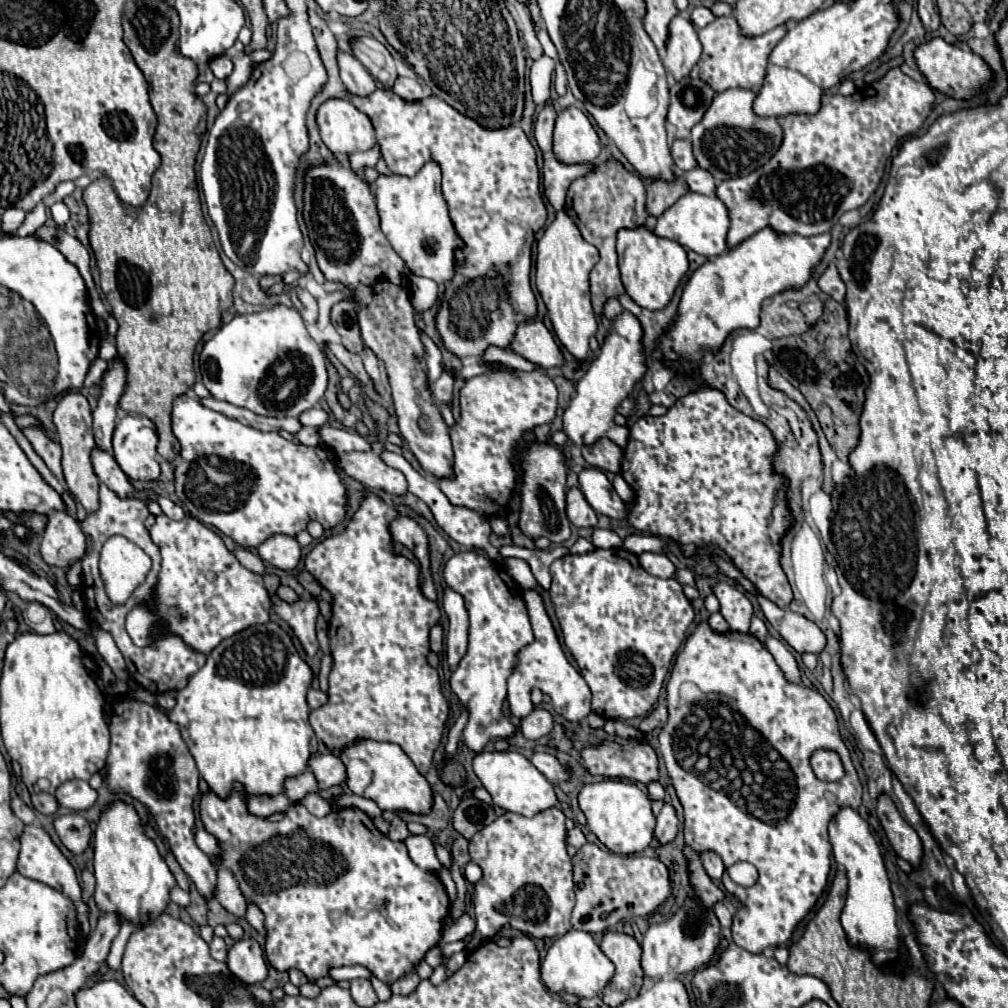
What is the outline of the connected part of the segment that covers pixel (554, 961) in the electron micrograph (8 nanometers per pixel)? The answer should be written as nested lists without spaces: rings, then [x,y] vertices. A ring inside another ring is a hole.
[[[575,929],[555,939],[555,943],[549,947],[541,963],[541,981],[547,987],[547,991],[555,995],[565,991],[565,993],[587,997],[587,999],[597,997],[603,991],[603,987],[609,983],[613,973],[615,973],[613,963],[599,951],[599,945],[593,941],[591,933],[575,931]]]

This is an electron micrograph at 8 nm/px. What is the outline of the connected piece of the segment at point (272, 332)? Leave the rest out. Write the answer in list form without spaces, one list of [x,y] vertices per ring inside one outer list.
[[[277,305],[267,311],[235,315],[205,345],[199,355],[199,369],[205,387],[215,399],[235,407],[245,407],[263,417],[297,417],[319,403],[327,389],[325,355],[311,339],[301,315],[289,307]]]

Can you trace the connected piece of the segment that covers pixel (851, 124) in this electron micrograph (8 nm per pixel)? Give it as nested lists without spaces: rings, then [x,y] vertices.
[[[891,69],[883,79],[857,89],[853,95],[825,95],[821,103],[821,111],[817,115],[787,115],[779,121],[783,129],[783,141],[777,153],[751,175],[721,181],[717,185],[717,197],[725,203],[729,213],[729,249],[737,247],[757,231],[771,227],[773,231],[799,233],[803,237],[819,235],[829,231],[839,217],[849,211],[861,207],[879,187],[885,175],[885,163],[893,153],[893,147],[903,137],[915,135],[933,109],[935,95],[931,87],[921,81],[913,81],[901,69]]]

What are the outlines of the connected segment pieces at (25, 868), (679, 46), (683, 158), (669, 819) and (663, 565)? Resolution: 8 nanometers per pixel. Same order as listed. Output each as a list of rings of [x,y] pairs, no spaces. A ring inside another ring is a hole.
[[[25,825],[23,835],[21,835],[21,851],[19,851],[19,859],[17,859],[17,871],[29,879],[35,879],[39,883],[45,883],[57,891],[61,891],[63,895],[67,895],[77,909],[77,921],[79,921],[79,929],[83,937],[89,937],[91,933],[91,925],[89,925],[89,905],[81,899],[81,887],[75,875],[75,869],[71,867],[71,863],[67,861],[67,857],[59,851],[59,847],[51,841],[51,837],[35,825]]]
[[[677,15],[671,21],[665,47],[667,47],[663,57],[665,69],[673,75],[675,81],[687,77],[691,67],[699,61],[701,55],[701,43],[697,31],[687,19],[687,15]]]
[[[677,139],[671,145],[671,157],[675,161],[675,167],[681,171],[693,169],[695,167],[695,159],[691,155],[691,143],[689,139]]]
[[[665,803],[661,813],[657,815],[657,827],[655,827],[655,837],[661,845],[667,845],[675,839],[677,835],[677,815],[675,815],[675,809],[671,803]]]
[[[641,553],[639,563],[647,573],[655,577],[673,577],[675,573],[673,563],[663,553]]]

